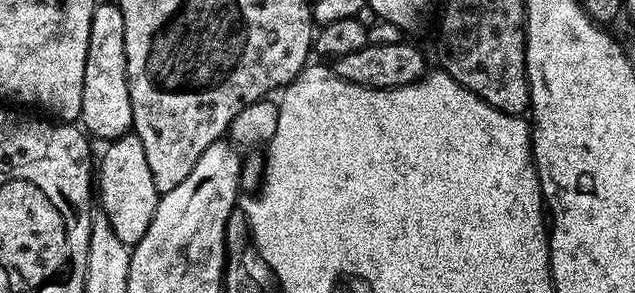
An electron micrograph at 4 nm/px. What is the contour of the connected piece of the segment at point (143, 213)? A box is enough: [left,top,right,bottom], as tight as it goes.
[98,134,161,249]

